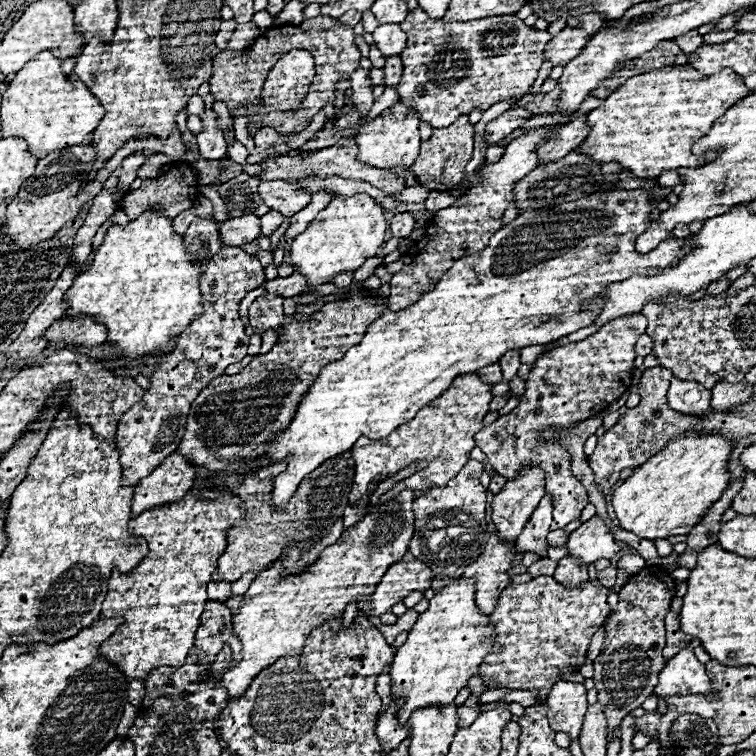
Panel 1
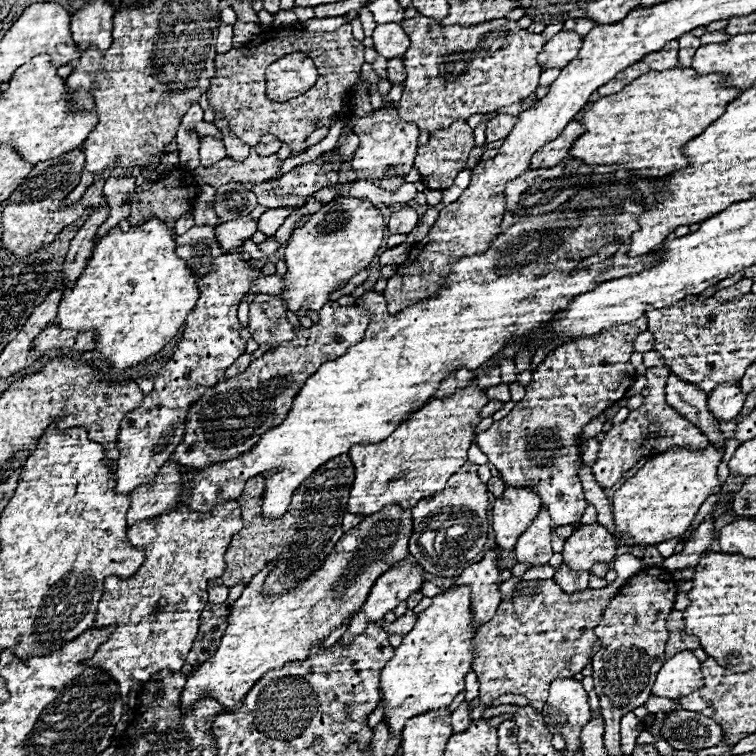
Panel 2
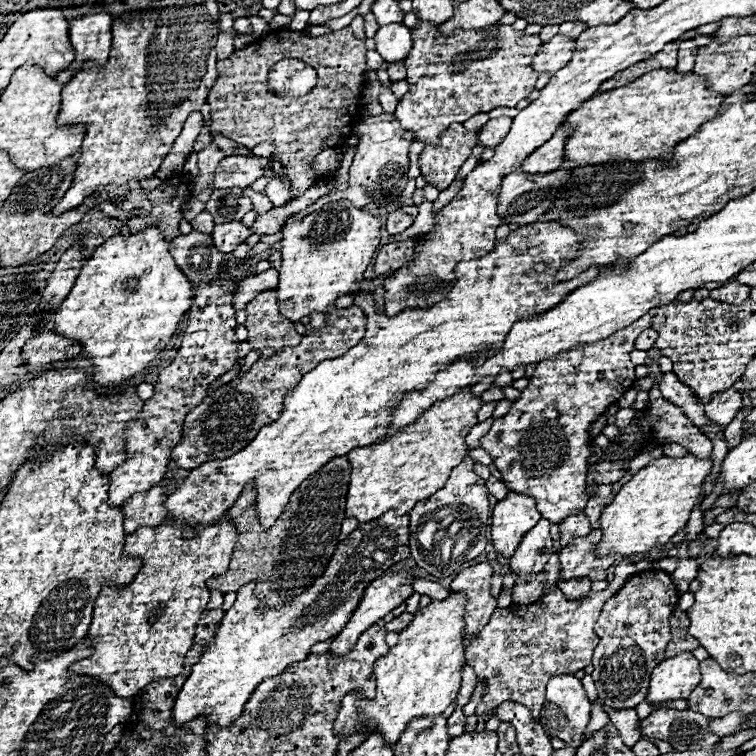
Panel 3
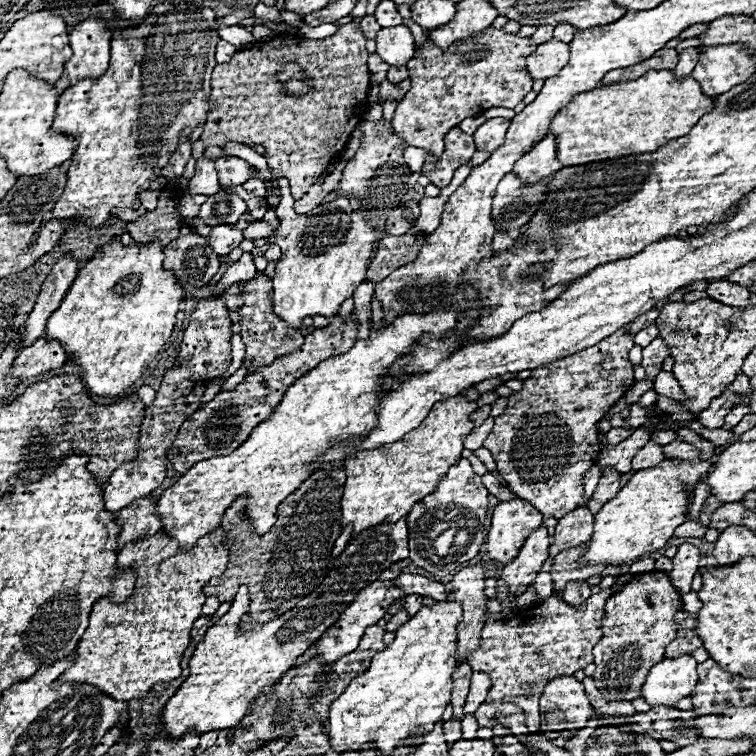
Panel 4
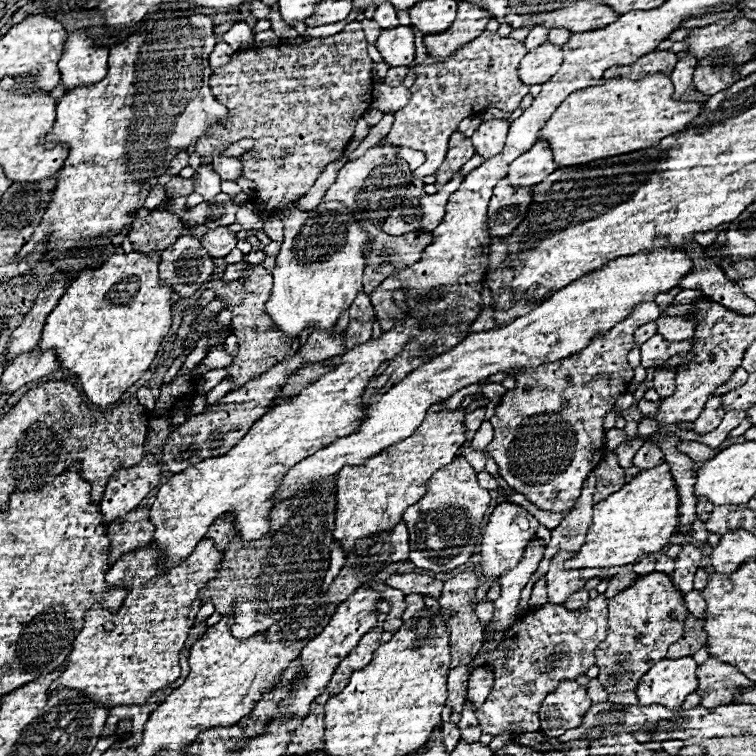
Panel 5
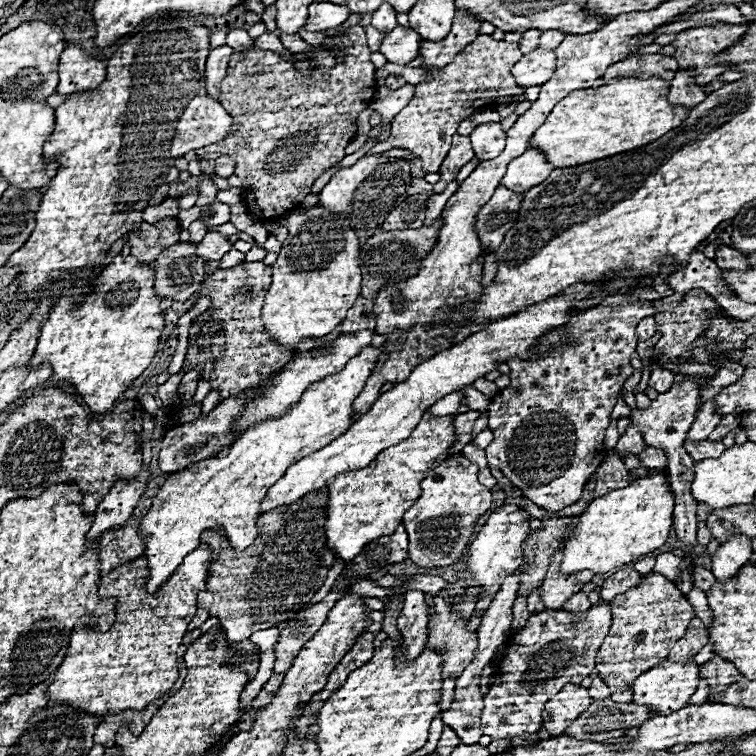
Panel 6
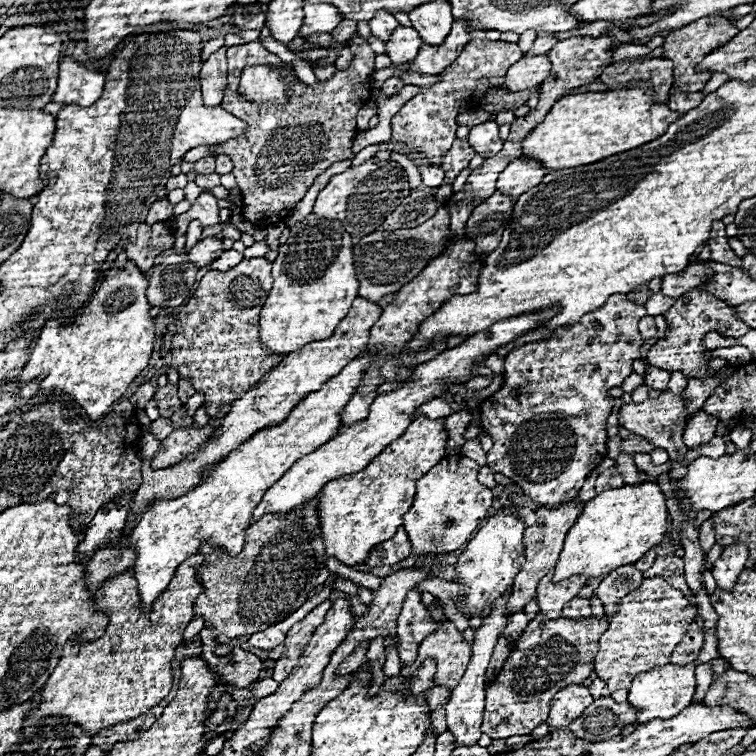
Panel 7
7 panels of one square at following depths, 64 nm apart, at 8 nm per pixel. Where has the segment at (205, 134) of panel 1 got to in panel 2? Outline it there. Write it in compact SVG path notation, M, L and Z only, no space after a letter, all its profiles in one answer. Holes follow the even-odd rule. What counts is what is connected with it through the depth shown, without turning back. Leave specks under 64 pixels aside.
M212 136L200 138L200 164L202 166L212 166L214 162L218 162L222 158L226 158L224 140L212 138Z

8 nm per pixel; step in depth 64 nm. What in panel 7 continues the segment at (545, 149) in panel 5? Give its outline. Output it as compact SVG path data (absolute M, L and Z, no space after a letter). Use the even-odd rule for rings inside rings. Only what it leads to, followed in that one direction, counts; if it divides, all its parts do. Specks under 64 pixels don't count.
M520 156L512 160L506 170L498 178L498 190L506 196L520 196L522 192L528 192L536 184L542 184L542 178L546 176L546 168L538 164L538 160L530 160L526 156Z

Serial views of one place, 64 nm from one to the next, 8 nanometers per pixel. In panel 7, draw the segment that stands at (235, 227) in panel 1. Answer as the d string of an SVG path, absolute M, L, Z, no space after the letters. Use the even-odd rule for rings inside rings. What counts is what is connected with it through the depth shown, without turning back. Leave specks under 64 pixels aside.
M208 236L204 240L200 240L190 252L188 252L188 258L192 264L196 264L198 268L202 266L208 266L212 264L214 260L218 260L224 252L224 246L222 246L222 240L216 238L216 236Z

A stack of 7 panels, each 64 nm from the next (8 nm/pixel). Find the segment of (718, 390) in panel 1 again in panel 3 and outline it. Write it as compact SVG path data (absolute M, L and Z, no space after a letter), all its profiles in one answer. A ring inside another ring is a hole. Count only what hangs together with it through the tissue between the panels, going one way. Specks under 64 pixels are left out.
M726 388L718 392L718 396L712 396L712 400L706 404L706 416L714 420L718 426L728 426L740 408L742 394L734 388Z

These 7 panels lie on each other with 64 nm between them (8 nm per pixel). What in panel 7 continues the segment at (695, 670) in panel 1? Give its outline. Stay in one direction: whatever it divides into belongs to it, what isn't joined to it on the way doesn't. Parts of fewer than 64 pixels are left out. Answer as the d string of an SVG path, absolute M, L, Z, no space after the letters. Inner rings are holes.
M666 664L662 668L652 668L650 672L642 672L634 678L630 686L630 696L628 702L640 708L638 722L644 724L652 718L670 718L676 716L682 708L692 704L692 696L696 690L696 664Z

